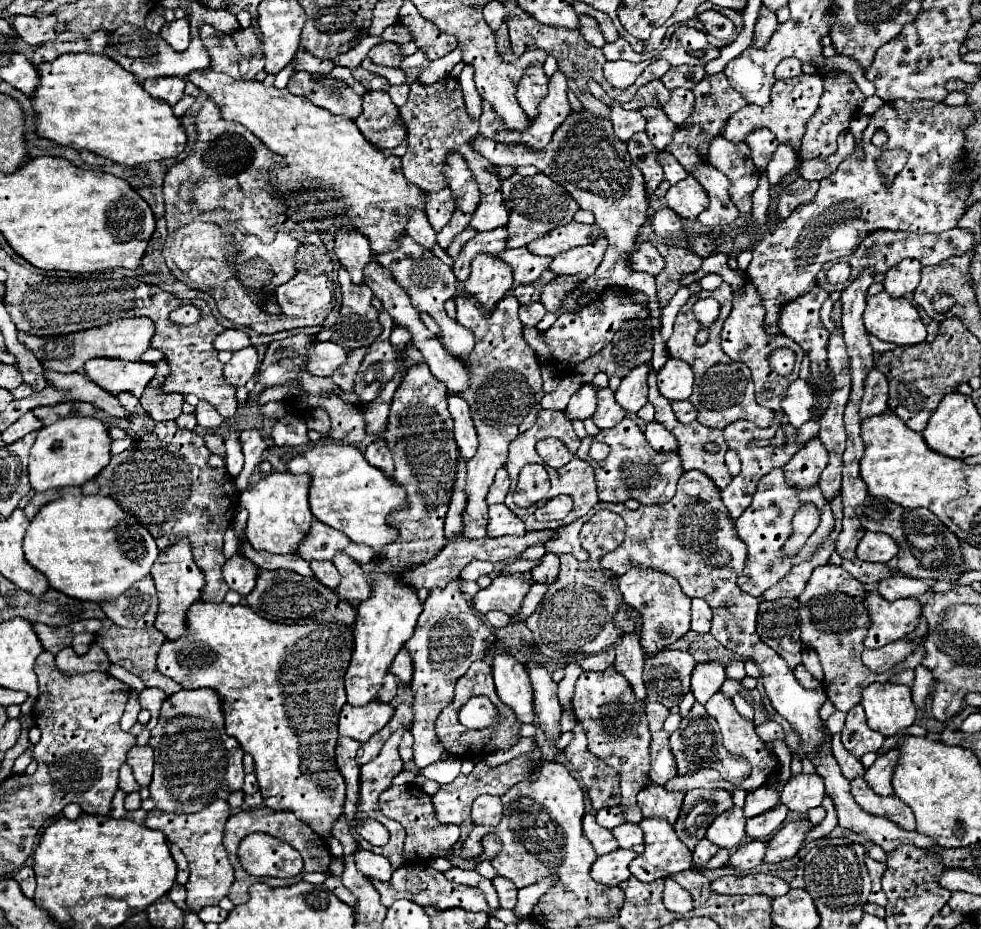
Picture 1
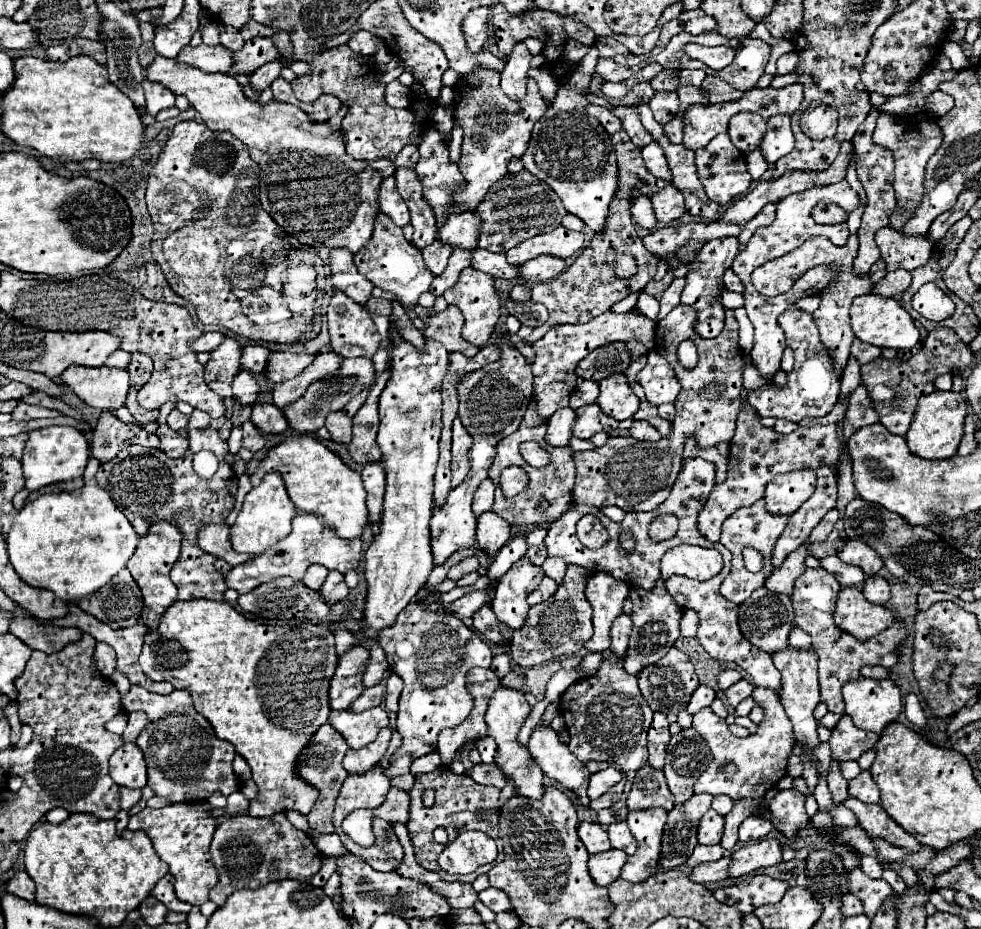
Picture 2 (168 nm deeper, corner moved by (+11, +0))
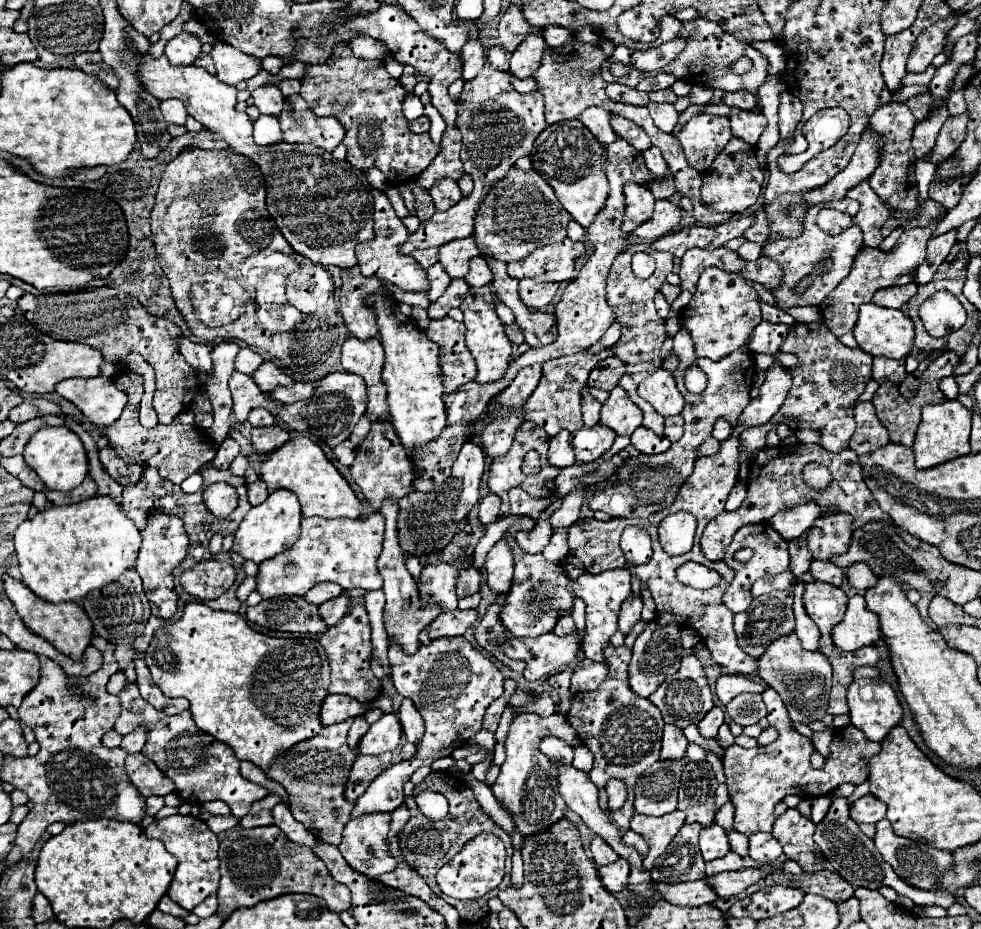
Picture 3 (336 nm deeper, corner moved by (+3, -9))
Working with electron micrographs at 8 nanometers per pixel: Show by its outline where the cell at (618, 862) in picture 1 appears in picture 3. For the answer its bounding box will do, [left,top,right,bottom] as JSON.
[597,857,629,893]

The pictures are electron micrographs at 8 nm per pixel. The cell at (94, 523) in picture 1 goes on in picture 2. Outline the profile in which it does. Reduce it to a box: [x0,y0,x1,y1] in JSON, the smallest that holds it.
[7,460,137,602]

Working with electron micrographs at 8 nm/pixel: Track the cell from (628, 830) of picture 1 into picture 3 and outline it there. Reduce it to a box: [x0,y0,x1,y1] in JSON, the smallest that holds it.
[623,829,647,857]

